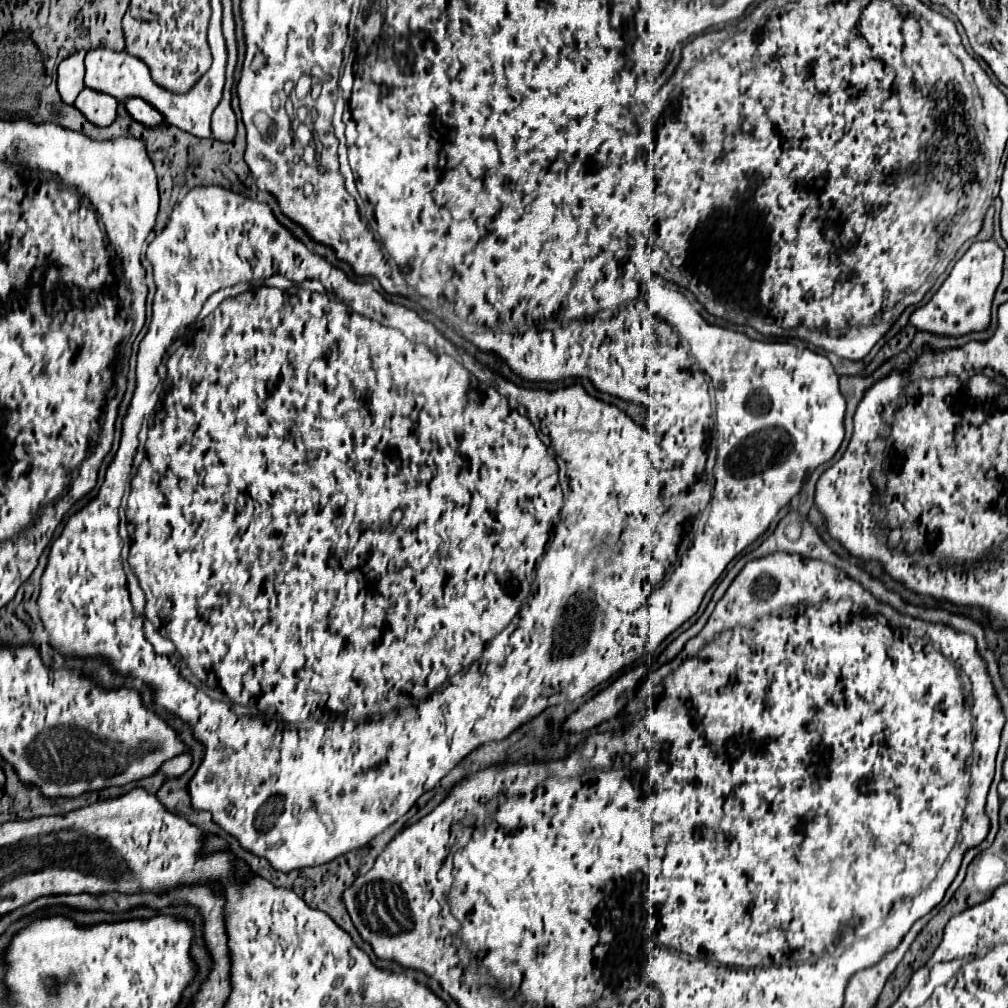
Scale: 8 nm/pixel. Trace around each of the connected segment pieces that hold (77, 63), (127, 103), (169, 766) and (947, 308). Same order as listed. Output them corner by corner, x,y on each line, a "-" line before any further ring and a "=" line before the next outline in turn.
80,50
58,64
58,92
64,104
72,104
84,90
84,56
86,52
=
142,98
124,100
124,108
130,114
130,118
144,126
158,126
160,122
164,122
164,118
160,118
160,114
156,114
156,110
152,110
152,106
148,106
148,102
144,102
=
182,754
168,760
164,766
160,768
160,772
164,772
168,778
179,777
184,774
192,765
192,757
189,754
=
994,240
974,242
970,250
954,264
952,272
948,274
940,290
932,296
932,300
910,316
910,324
916,330
948,338
960,338
970,332
986,330
990,326
990,308
994,292
1002,280
1002,262
1004,254

